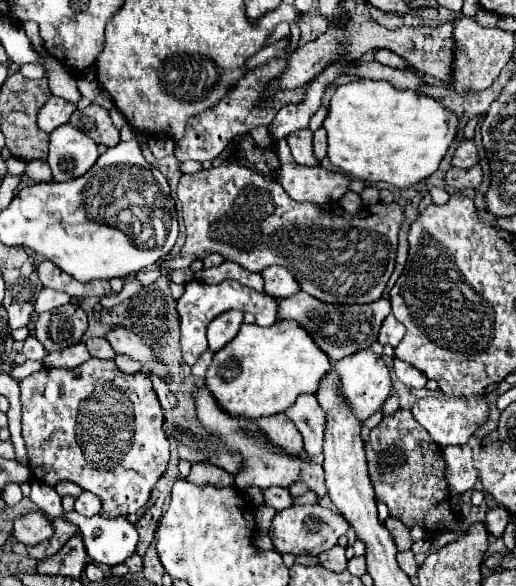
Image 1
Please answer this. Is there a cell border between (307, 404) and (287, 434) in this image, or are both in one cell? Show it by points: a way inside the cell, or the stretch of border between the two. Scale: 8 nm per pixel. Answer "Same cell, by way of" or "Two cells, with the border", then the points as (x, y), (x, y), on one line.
Two cells, with the border (285, 413), (302, 435), (304, 453)

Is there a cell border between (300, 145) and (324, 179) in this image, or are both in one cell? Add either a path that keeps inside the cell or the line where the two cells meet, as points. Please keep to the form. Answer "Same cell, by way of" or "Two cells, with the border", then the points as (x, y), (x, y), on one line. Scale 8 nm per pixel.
Two cells, with the border (287, 137), (289, 149), (291, 150), (294, 160), (298, 162), (298, 164), (309, 167), (320, 166)

